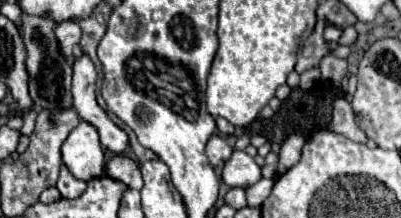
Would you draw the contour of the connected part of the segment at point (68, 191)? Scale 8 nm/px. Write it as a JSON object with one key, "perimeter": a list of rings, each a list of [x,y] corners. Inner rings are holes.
{"perimeter":[[[62,164],[62,168],[60,168],[60,178],[58,178],[58,186],[56,186],[56,188],[60,190],[62,198],[76,198],[76,196],[80,196],[80,194],[84,192],[86,182],[74,178],[74,176],[70,174],[70,170]]]}

